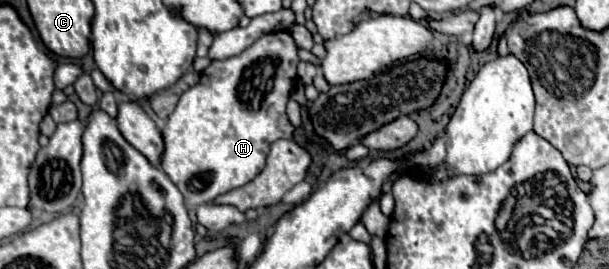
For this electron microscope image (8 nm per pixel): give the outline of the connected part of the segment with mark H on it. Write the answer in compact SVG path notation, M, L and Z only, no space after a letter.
M271 32L261 36L239 56L211 62L211 66L201 72L199 84L181 94L177 108L173 110L161 132L165 142L161 168L181 190L187 206L207 204L219 194L247 184L265 166L269 144L279 138L291 138L293 126L287 120L285 104L297 82L297 64L299 56L293 38L287 32Z

